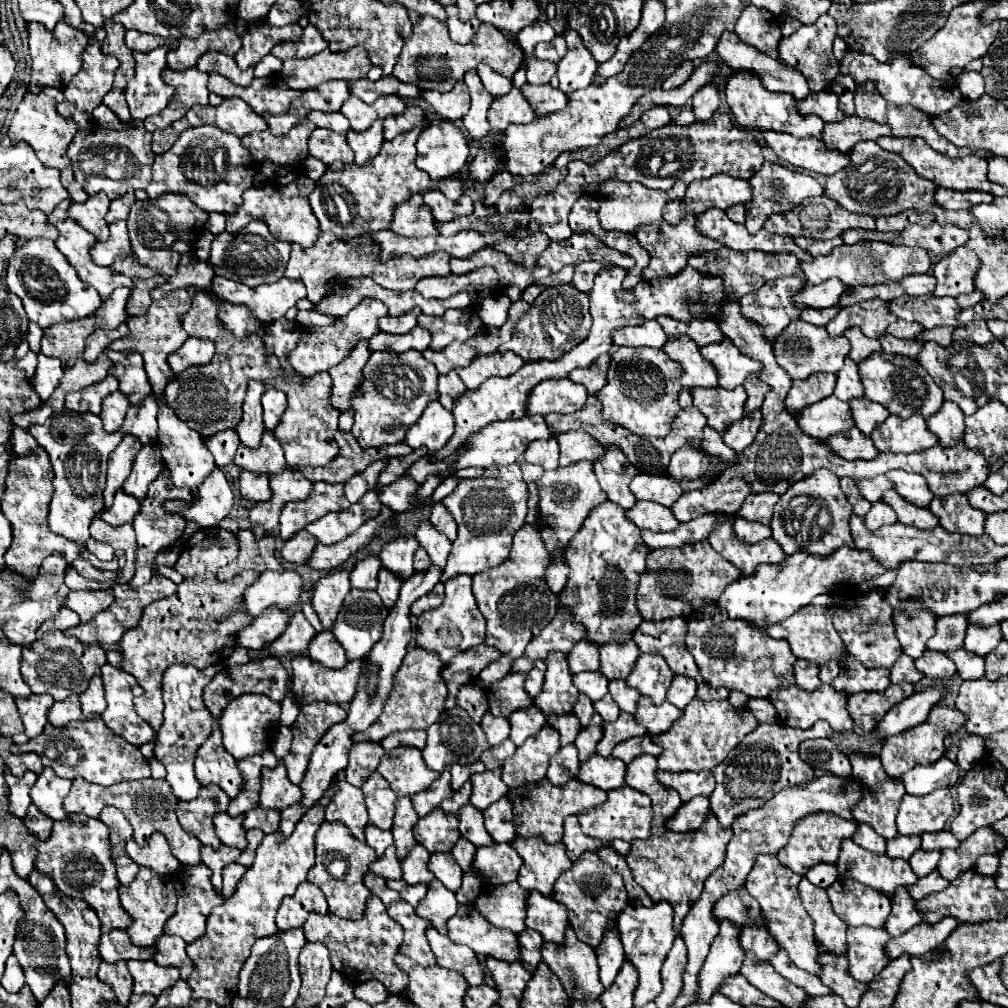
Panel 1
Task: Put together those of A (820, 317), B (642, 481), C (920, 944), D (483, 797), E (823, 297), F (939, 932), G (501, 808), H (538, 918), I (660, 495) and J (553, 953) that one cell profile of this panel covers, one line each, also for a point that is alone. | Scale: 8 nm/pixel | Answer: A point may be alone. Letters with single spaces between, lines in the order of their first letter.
A
B I
C F
D
E
G
H
J

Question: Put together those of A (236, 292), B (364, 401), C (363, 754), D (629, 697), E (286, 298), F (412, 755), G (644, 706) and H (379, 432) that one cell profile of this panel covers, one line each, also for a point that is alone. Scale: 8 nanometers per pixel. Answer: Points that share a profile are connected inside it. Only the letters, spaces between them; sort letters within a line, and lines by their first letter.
A E
B H
C
D
F
G

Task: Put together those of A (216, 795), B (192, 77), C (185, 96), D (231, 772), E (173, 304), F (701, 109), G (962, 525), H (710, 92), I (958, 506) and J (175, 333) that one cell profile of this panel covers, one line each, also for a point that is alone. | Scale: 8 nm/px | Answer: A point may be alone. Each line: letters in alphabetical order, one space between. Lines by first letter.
A
B C
D
E J
F H
G I

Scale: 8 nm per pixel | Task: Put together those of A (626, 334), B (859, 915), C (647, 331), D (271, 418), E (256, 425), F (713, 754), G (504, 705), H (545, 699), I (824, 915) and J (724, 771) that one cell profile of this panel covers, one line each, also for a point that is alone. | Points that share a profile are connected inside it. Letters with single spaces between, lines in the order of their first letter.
A C
B
D
E
F
G
H
I
J

